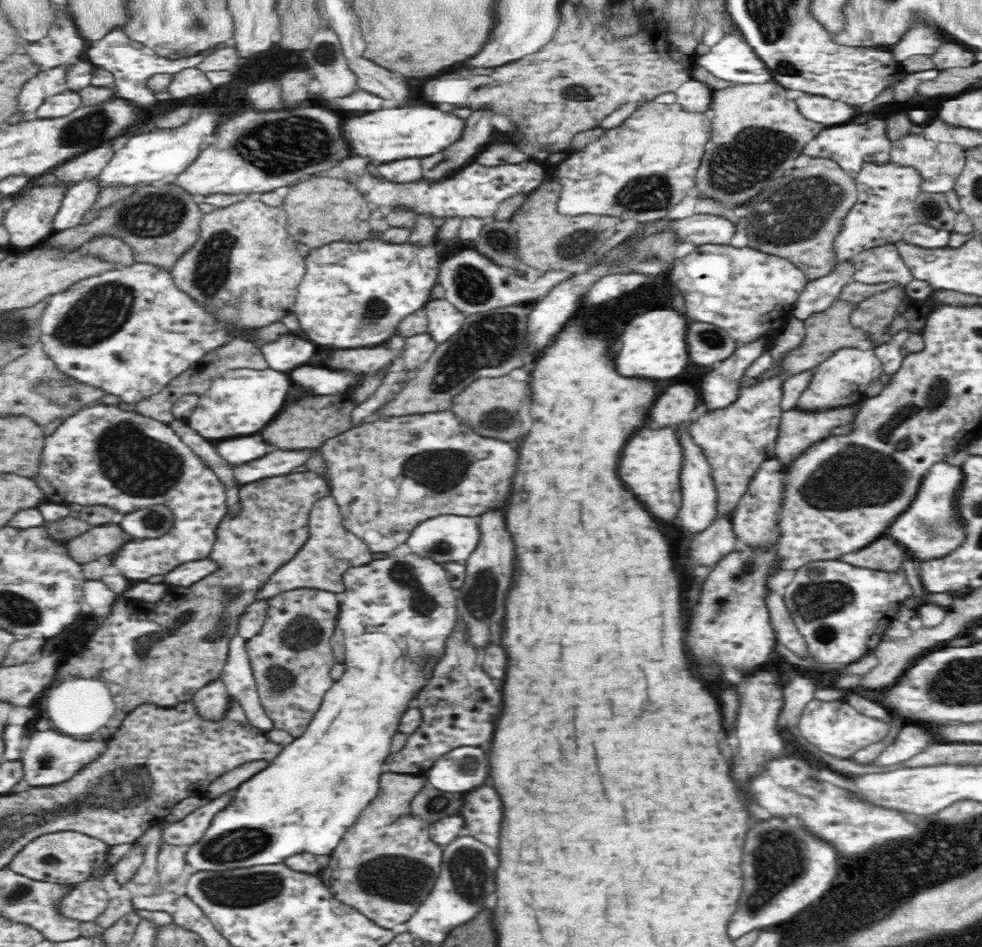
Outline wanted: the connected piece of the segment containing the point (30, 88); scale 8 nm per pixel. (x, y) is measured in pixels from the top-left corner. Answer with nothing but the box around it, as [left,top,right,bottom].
[17,67,67,119]

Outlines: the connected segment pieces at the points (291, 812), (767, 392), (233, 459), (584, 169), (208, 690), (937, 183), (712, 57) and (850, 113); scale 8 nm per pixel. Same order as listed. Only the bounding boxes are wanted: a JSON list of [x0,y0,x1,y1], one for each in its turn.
[[185,554,458,871],[688,376,786,518],[216,436,268,464],[554,104,712,225],[193,679,230,719],[889,131,966,194],[696,34,772,85],[796,93,855,127]]

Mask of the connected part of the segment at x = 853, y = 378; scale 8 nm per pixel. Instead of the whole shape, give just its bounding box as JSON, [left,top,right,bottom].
[795,348,883,414]

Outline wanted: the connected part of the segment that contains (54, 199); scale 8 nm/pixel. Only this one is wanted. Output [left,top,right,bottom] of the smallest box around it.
[1,183,67,253]

